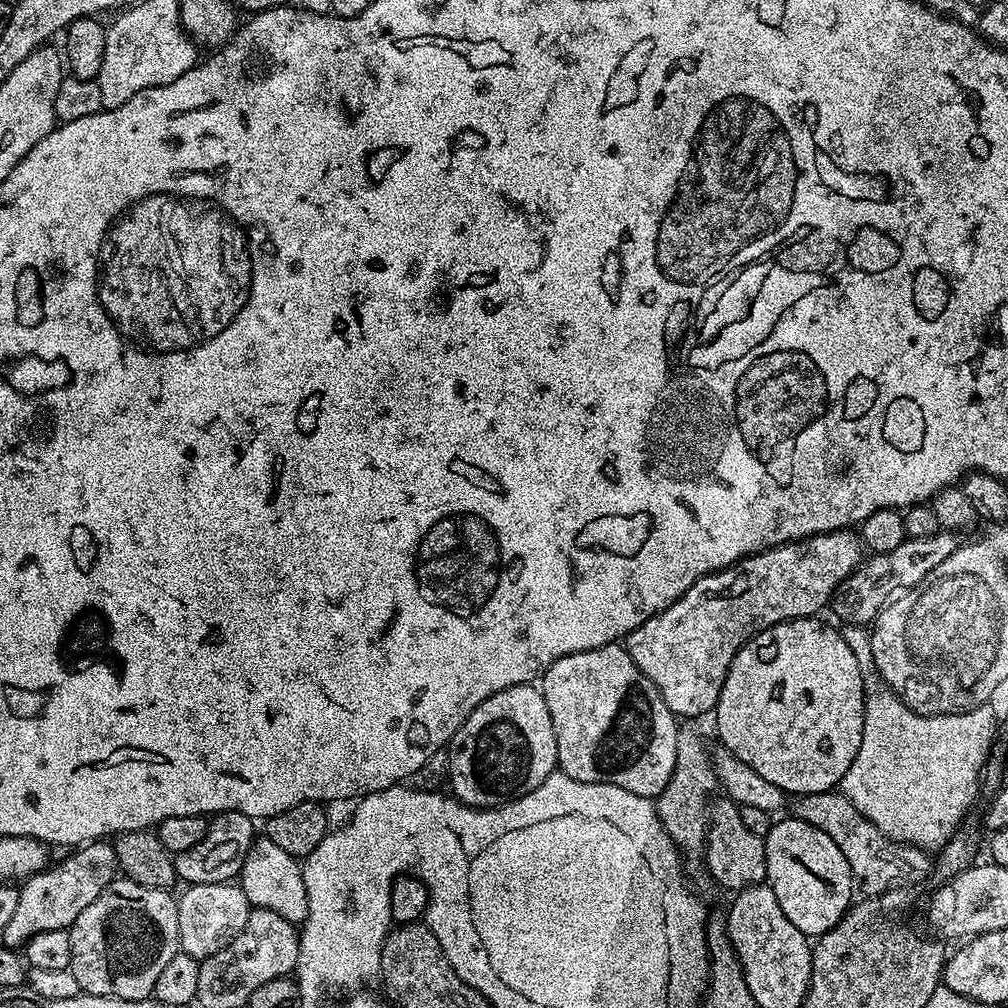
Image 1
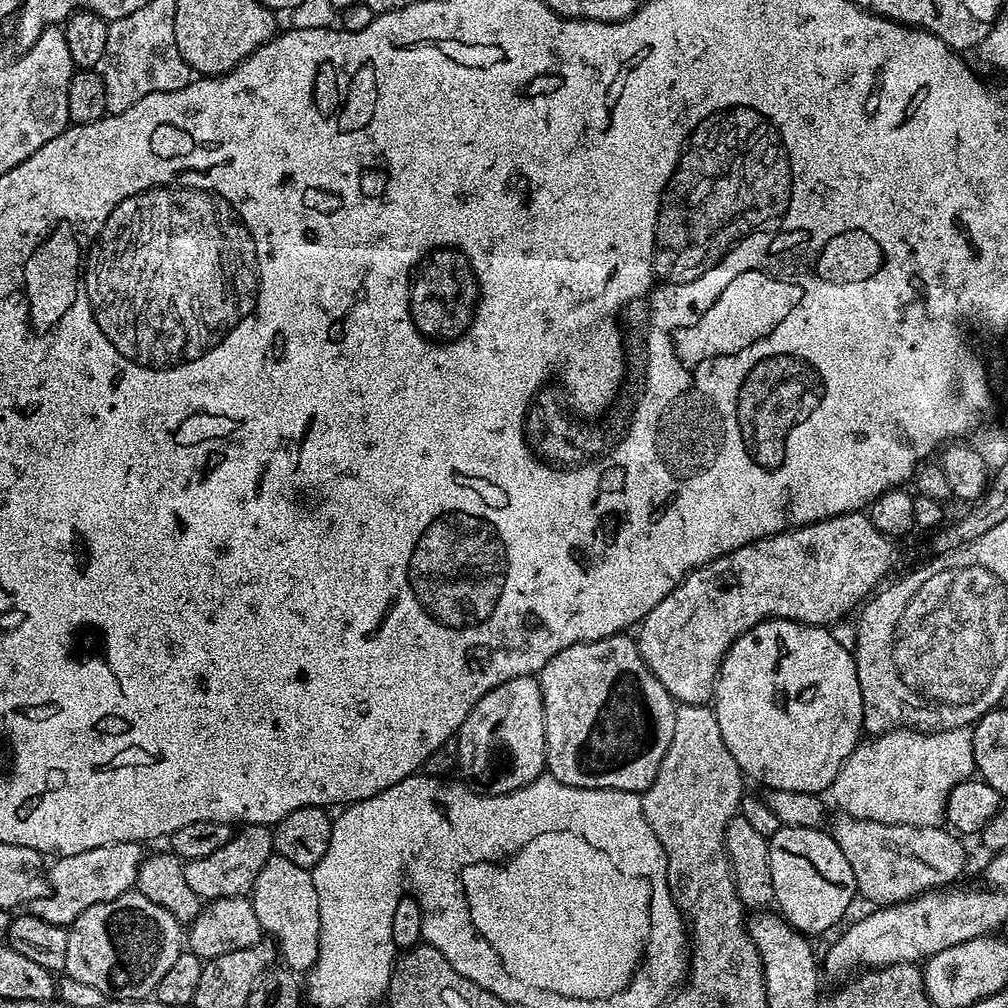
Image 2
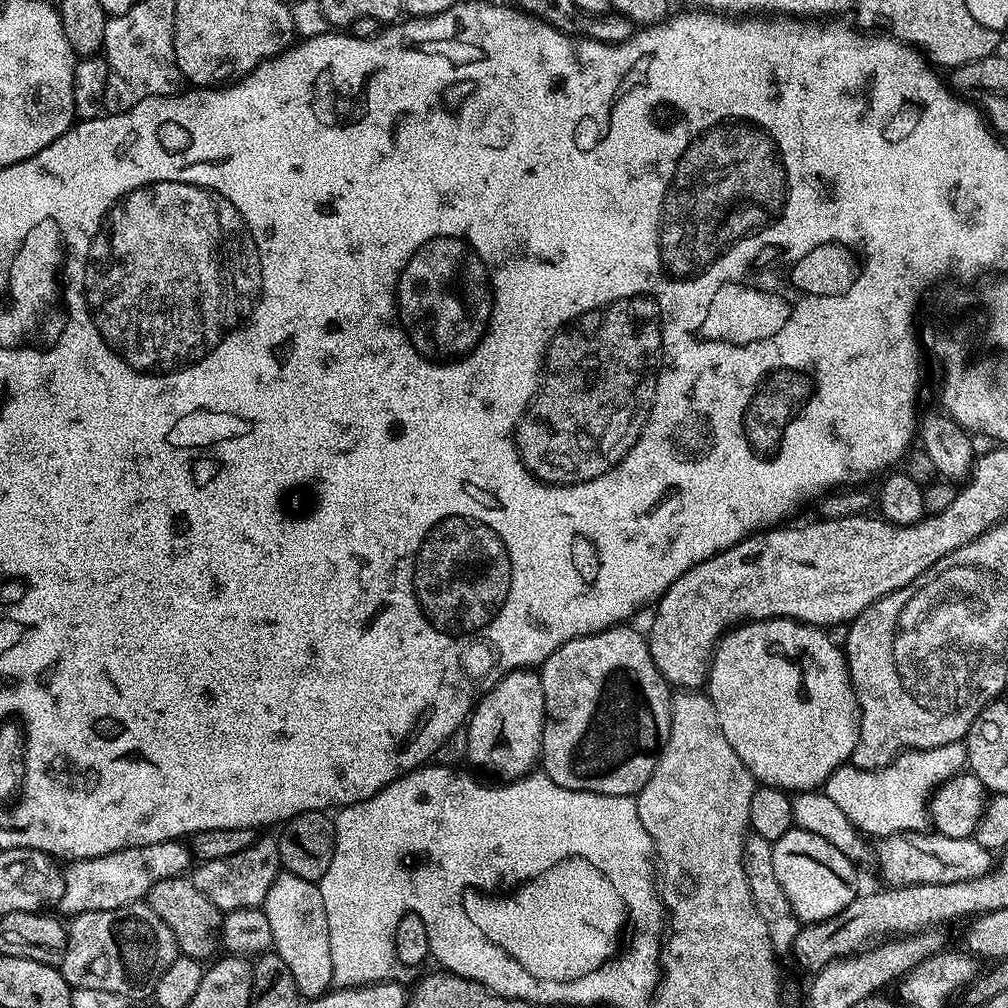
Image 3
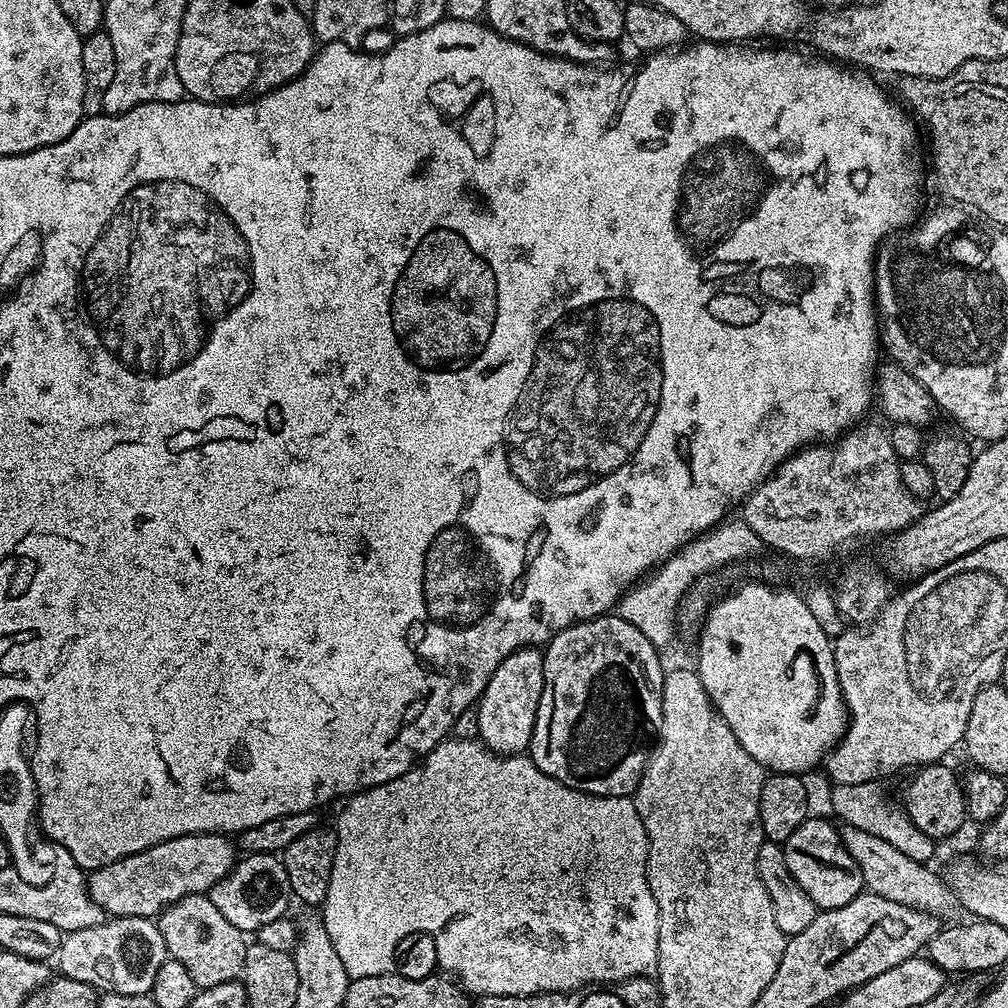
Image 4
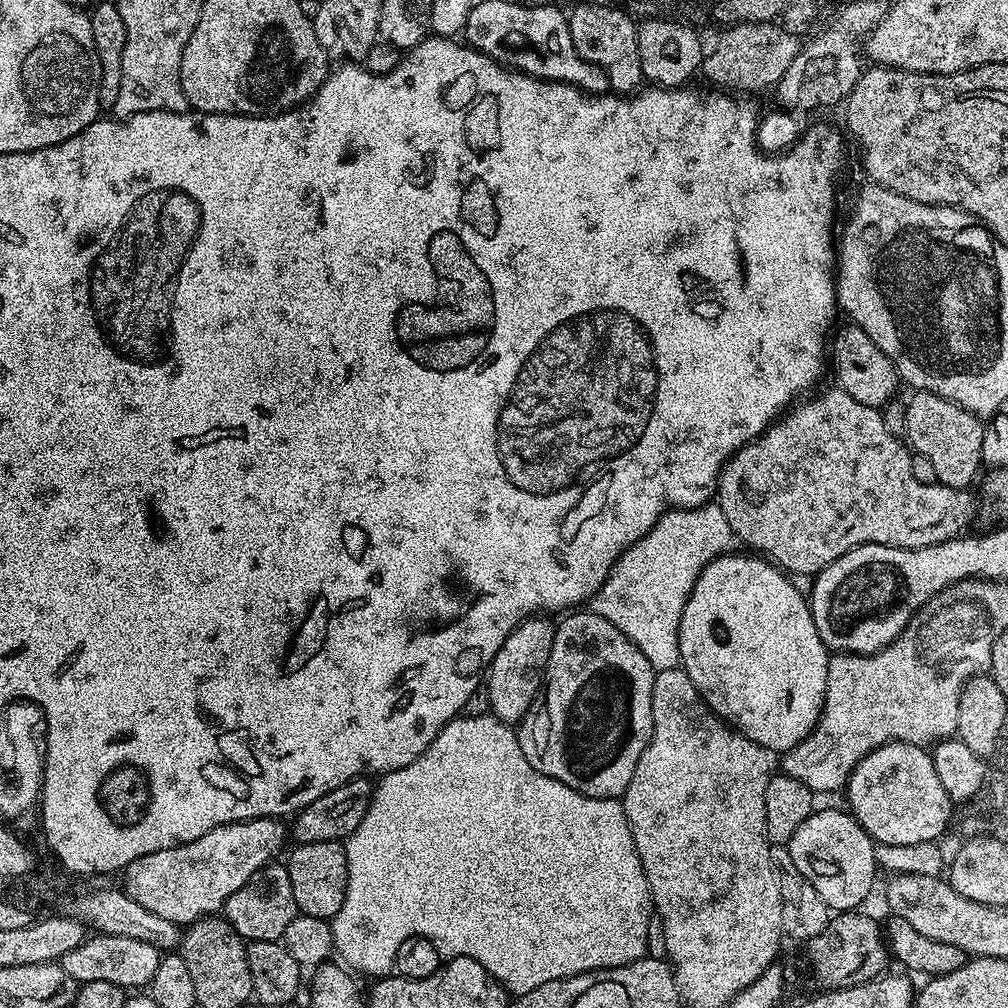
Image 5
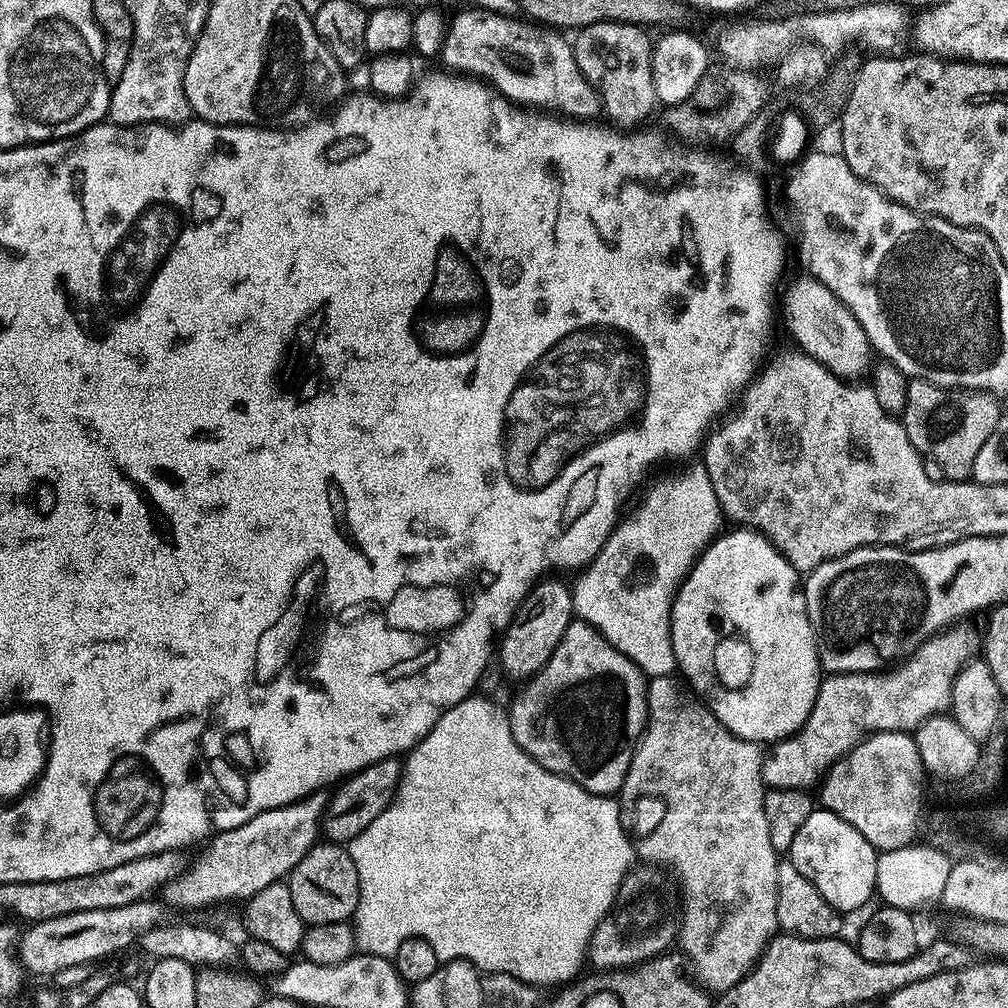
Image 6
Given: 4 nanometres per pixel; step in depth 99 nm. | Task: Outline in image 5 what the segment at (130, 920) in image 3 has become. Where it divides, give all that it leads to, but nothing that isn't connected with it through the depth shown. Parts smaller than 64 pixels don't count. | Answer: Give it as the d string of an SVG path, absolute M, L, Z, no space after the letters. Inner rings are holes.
M89 935L70 954L66 954L59 963L70 978L81 985L90 982L114 982L125 990L140 990L151 985L154 970L158 970L161 949L150 946L150 942L138 942L138 938L122 938L121 936Z

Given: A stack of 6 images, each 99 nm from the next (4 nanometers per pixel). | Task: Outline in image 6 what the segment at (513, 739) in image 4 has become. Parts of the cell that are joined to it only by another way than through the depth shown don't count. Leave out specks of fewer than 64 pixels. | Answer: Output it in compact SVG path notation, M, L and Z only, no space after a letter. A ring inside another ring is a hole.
M544 578L533 584L528 597L522 601L512 621L508 623L498 640L498 660L508 676L513 676L519 682L527 681L542 670L554 654L558 642L562 642L562 634L566 634L566 626L574 619L572 606L572 588L559 584L556 578Z

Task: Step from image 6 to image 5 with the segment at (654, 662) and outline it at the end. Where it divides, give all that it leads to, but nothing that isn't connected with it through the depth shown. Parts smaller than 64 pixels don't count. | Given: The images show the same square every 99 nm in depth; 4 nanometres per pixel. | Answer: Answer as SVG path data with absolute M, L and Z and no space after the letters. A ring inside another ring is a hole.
M709 502L701 508L673 508L658 518L658 522L638 542L631 544L616 559L616 565L606 578L606 582L597 590L590 601L591 611L598 613L606 622L618 626L642 654L646 654L646 662L657 672L681 667L680 647L678 646L678 630L682 610L686 606L688 596L694 590L694 582L702 574L702 570L712 560L729 555L738 541L726 522L726 514L722 514L719 503Z

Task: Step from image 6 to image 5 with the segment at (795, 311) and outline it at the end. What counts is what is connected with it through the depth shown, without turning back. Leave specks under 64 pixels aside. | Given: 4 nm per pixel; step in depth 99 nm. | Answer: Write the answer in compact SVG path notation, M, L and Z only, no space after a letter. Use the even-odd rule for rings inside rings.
M855 322L845 323L845 328L837 327L830 340L830 372L836 375L835 383L854 402L862 402L862 406L883 409L896 396L896 387L901 387L900 375L892 360L882 354L879 346L865 334Z

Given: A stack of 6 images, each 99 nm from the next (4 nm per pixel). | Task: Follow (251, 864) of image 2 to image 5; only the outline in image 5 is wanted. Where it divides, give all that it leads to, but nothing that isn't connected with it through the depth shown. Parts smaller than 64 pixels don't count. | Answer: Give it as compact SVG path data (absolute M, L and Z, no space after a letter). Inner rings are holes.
M273 862L260 868L247 880L245 886L236 890L227 899L222 912L228 924L245 941L283 939L286 928L298 914L287 867L281 863Z

